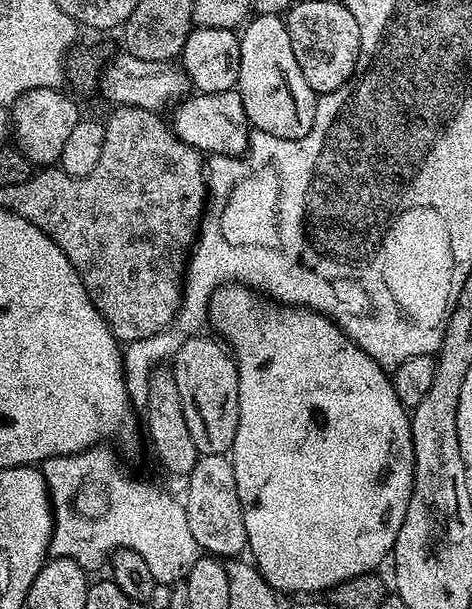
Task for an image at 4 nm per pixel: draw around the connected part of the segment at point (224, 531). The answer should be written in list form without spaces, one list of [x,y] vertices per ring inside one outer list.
[[[229,454],[200,455],[185,484],[183,505],[191,536],[195,536],[195,544],[199,544],[206,555],[216,556],[221,560],[244,555],[249,545],[247,524],[243,524],[243,508],[239,504],[239,488],[235,488],[232,457]]]

